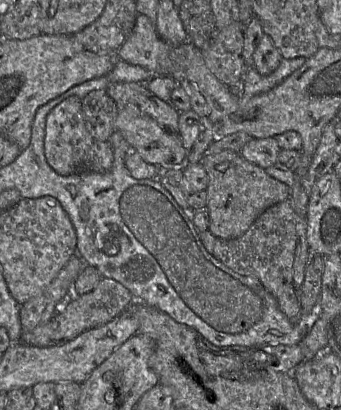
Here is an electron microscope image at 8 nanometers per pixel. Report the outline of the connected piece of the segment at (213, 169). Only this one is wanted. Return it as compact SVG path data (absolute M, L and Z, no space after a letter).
M235 151L205 154L200 163L209 178L206 188L206 210L210 217L208 230L216 238L233 239L242 236L267 208L291 196L288 185L271 177L264 168L247 161Z

